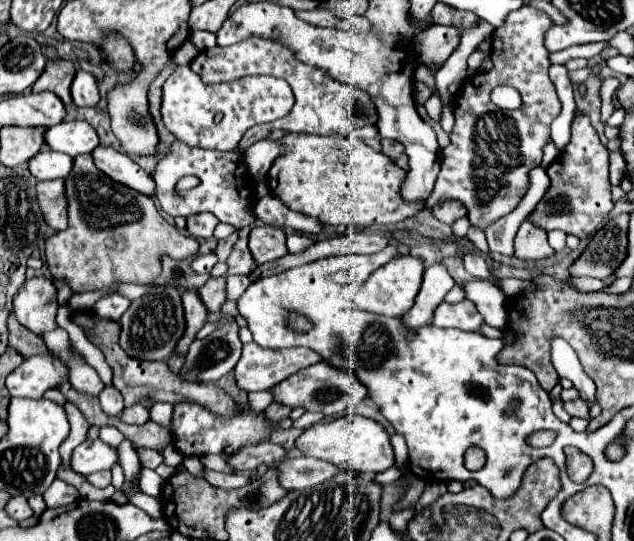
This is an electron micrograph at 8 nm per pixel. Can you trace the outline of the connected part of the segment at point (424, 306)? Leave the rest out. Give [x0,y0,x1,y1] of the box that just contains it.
[403,263,455,329]

